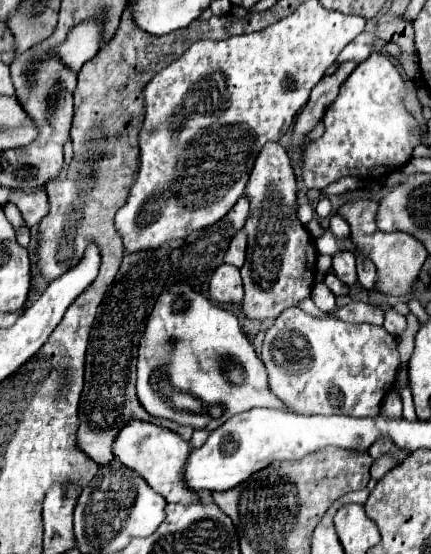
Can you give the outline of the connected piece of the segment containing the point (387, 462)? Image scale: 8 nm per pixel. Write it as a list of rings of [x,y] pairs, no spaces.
[[[383,456],[383,458],[377,458],[375,462],[373,462],[373,466],[371,466],[371,478],[375,478],[375,480],[379,480],[379,478],[383,478],[391,468],[395,468],[397,464],[395,464],[395,460],[389,456]]]

